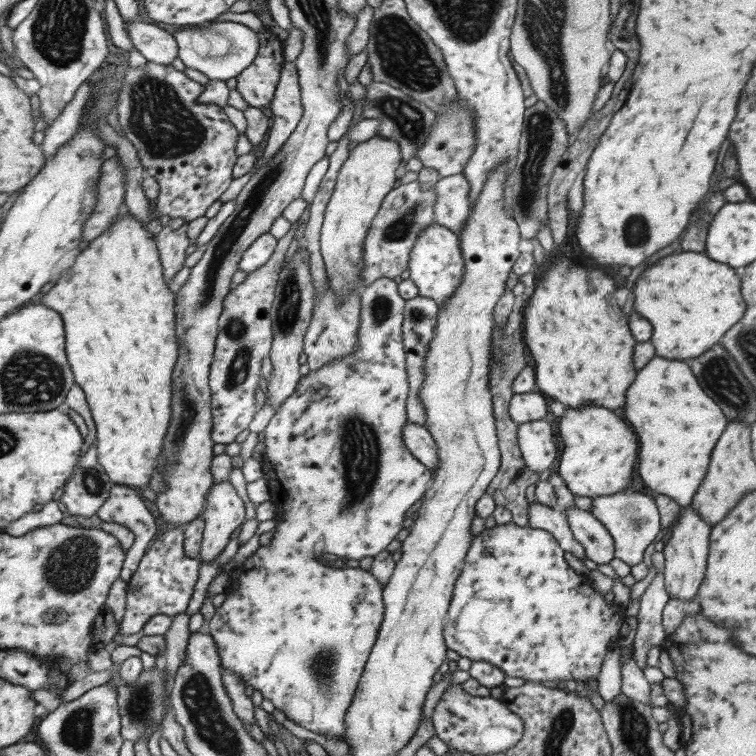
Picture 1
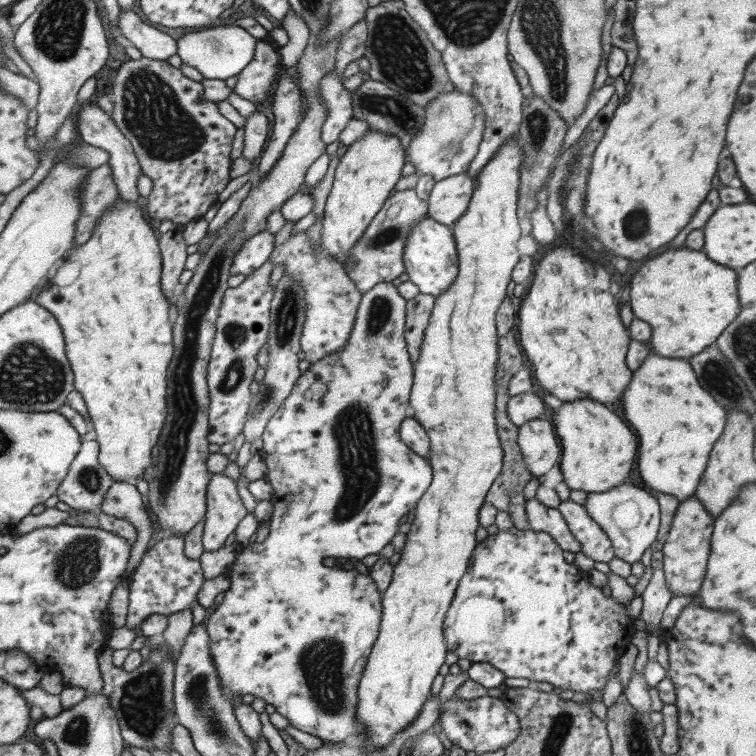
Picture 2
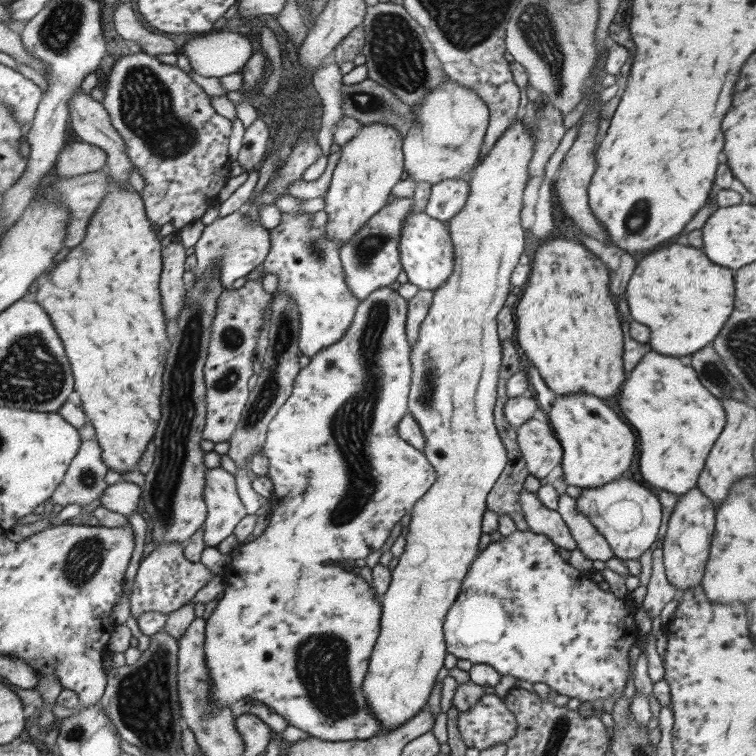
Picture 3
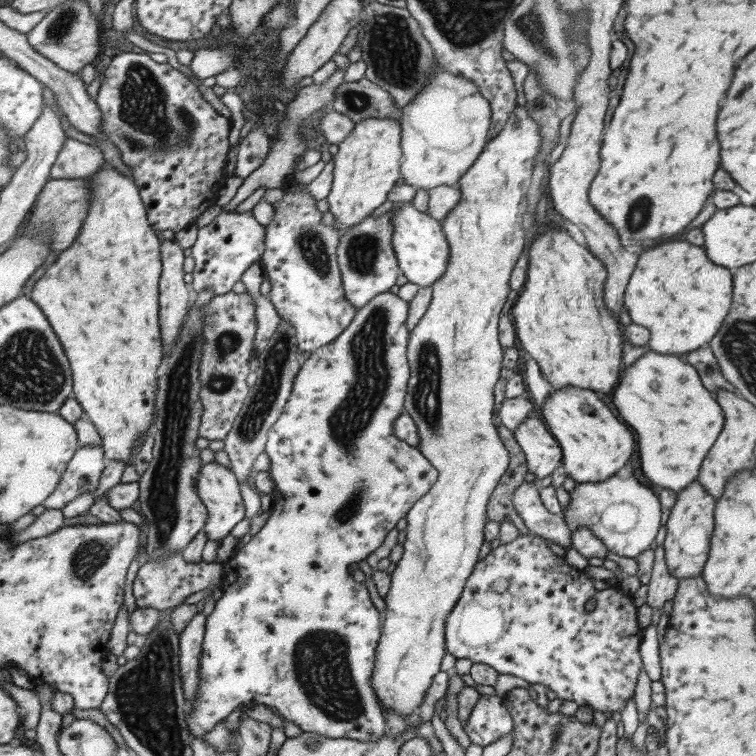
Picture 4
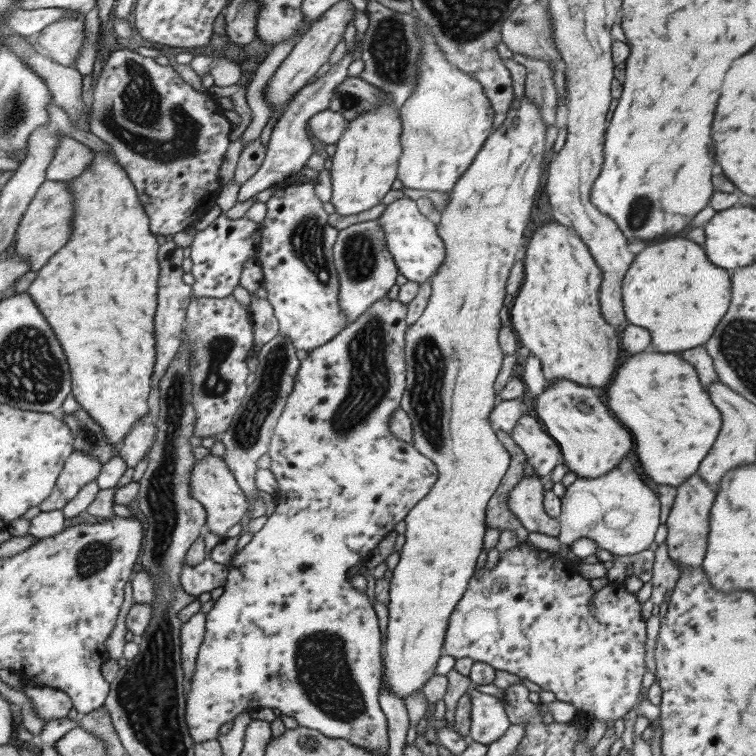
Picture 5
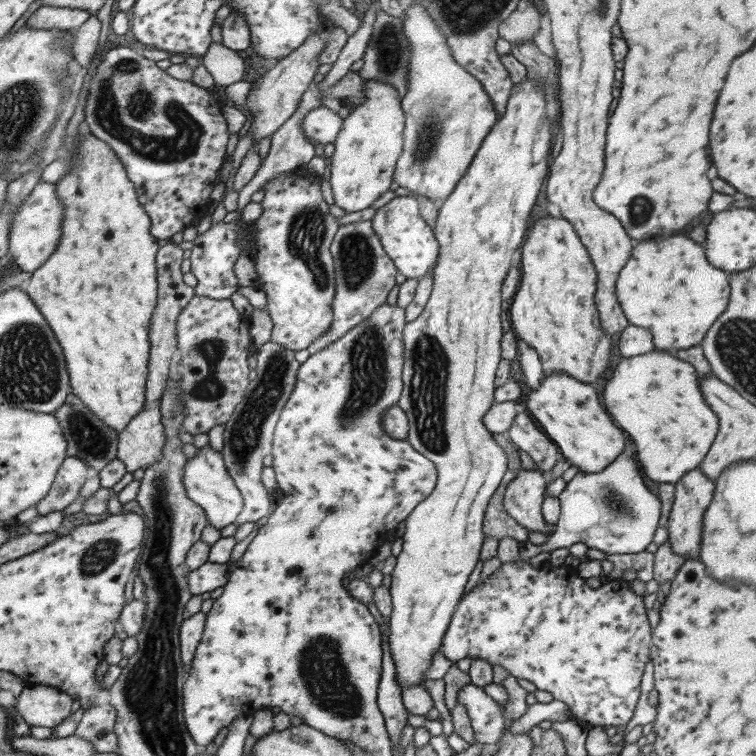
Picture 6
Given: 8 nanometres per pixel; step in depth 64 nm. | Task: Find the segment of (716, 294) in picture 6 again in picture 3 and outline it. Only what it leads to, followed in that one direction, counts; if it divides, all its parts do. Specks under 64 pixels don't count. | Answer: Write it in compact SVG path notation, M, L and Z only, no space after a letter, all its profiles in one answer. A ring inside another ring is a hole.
M672 244L638 262L626 300L632 318L650 326L652 351L686 360L712 342L734 312L734 276L732 270L710 262L702 250Z

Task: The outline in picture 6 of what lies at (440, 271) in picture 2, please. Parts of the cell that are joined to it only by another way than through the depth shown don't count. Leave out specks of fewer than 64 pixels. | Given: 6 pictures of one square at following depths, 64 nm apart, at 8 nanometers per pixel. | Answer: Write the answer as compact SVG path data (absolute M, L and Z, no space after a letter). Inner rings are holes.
M398 196L388 204L384 204L382 208L378 208L371 219L374 232L378 235L382 248L394 262L397 271L406 279L416 280L424 278L424 274L433 270L439 255L439 242L433 227L428 226L425 219L418 213L418 199L412 196Z

